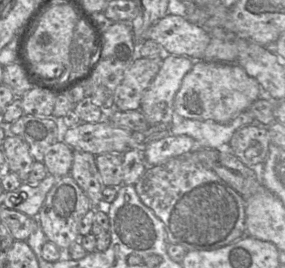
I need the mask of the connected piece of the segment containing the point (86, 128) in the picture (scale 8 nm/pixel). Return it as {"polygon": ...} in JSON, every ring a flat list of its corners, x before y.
{"polygon":[[107,119,96,123,83,122,68,128,62,134,64,141,73,150,80,150,94,156,115,153,122,155,128,150,132,131,112,125]]}

